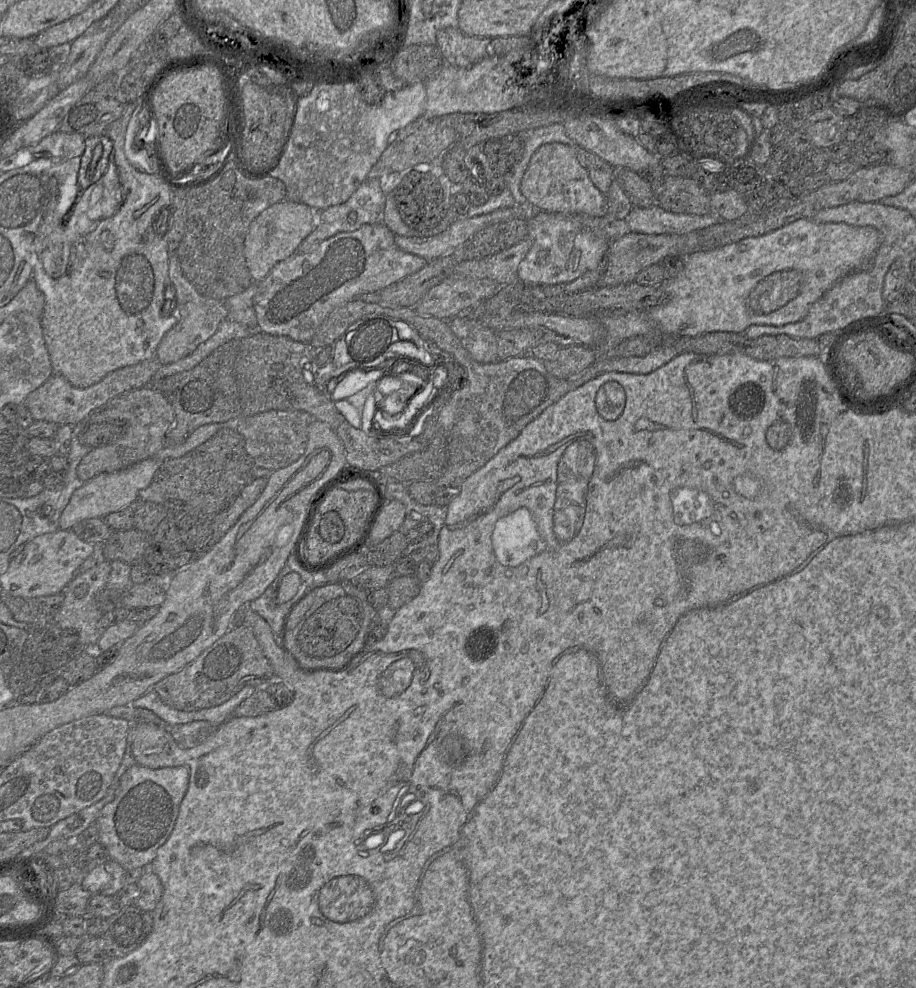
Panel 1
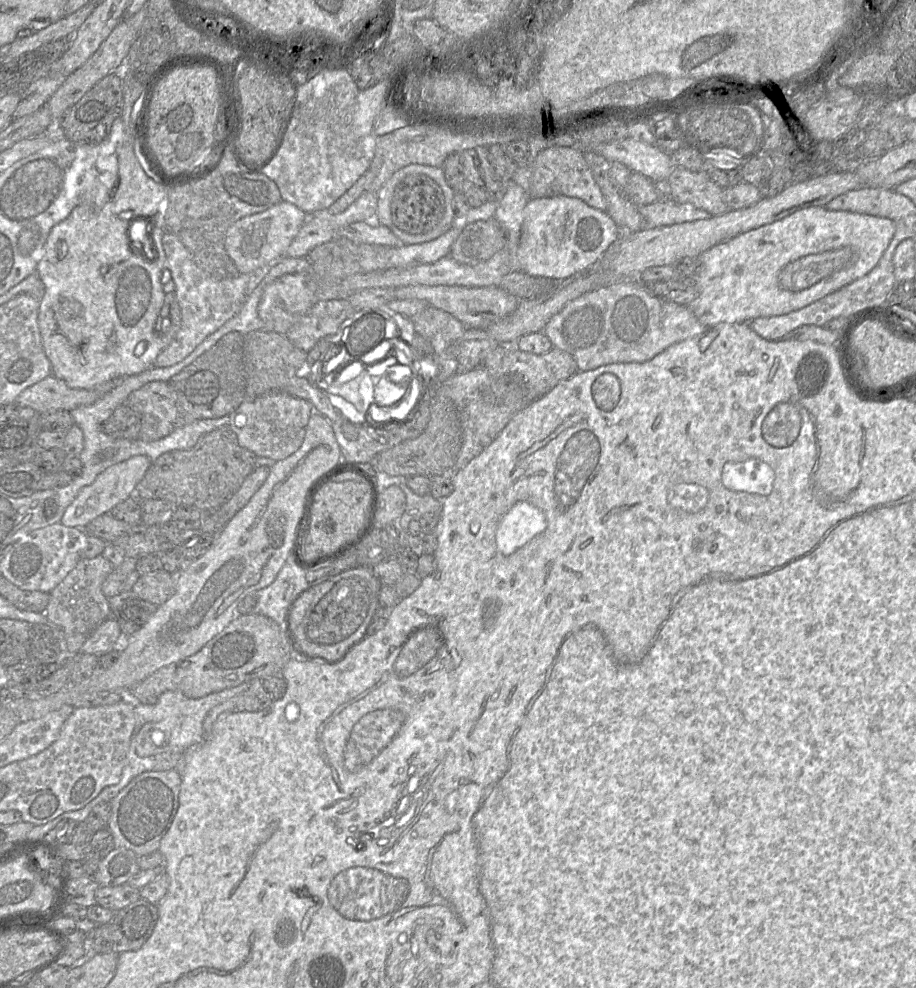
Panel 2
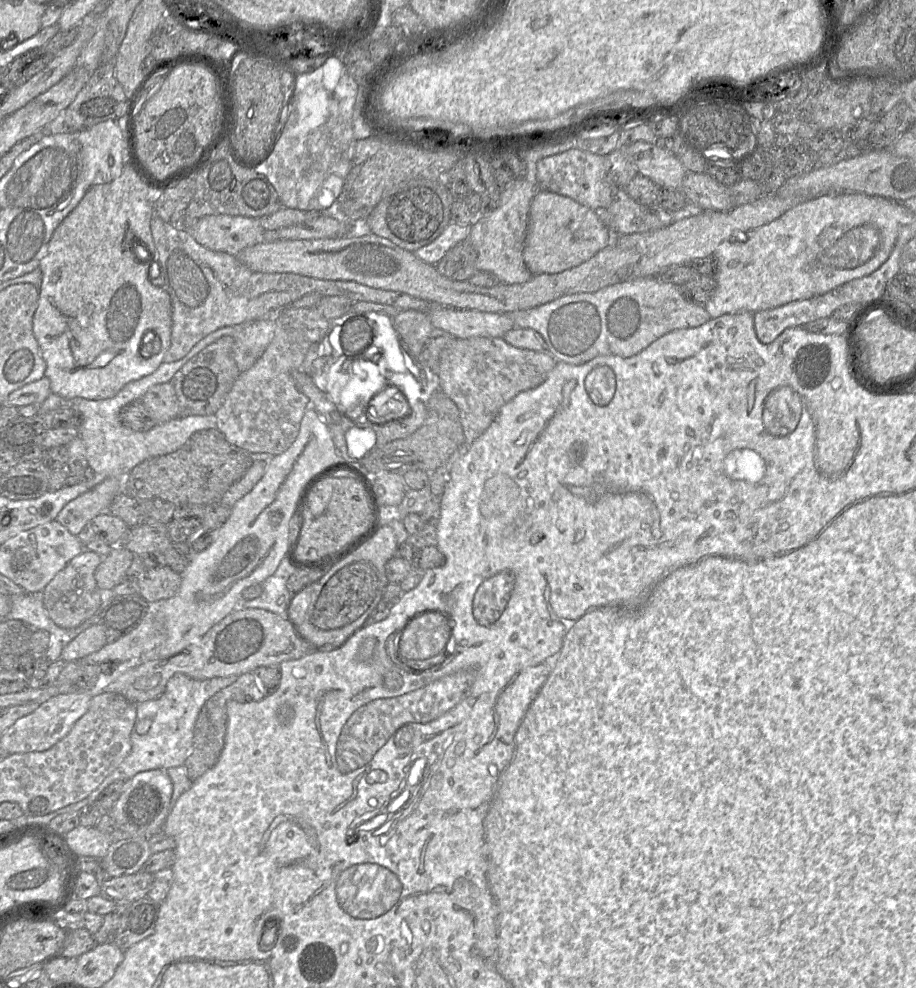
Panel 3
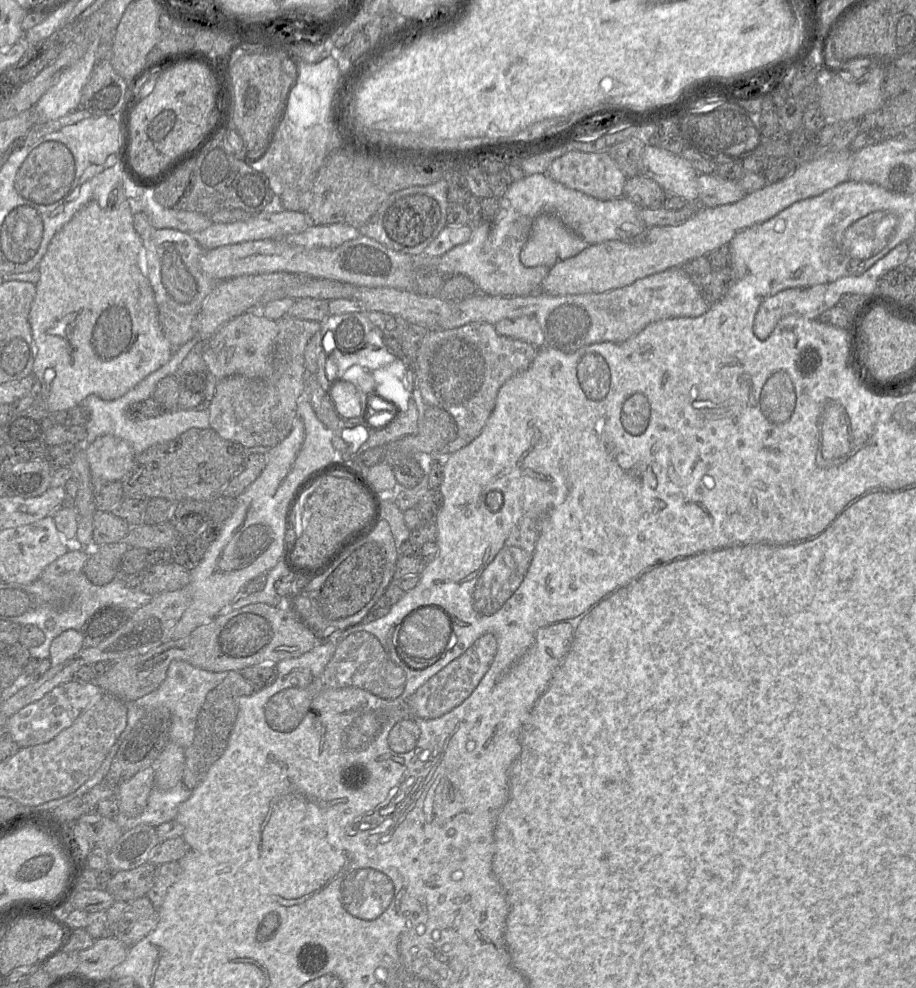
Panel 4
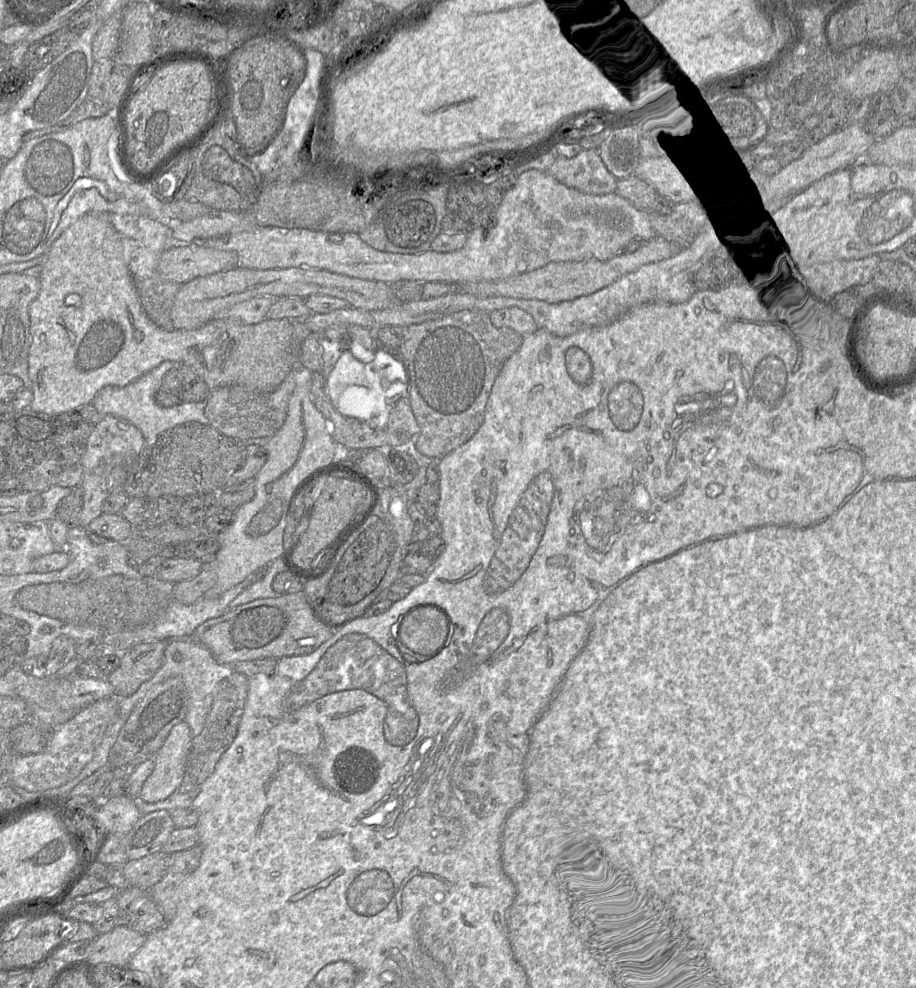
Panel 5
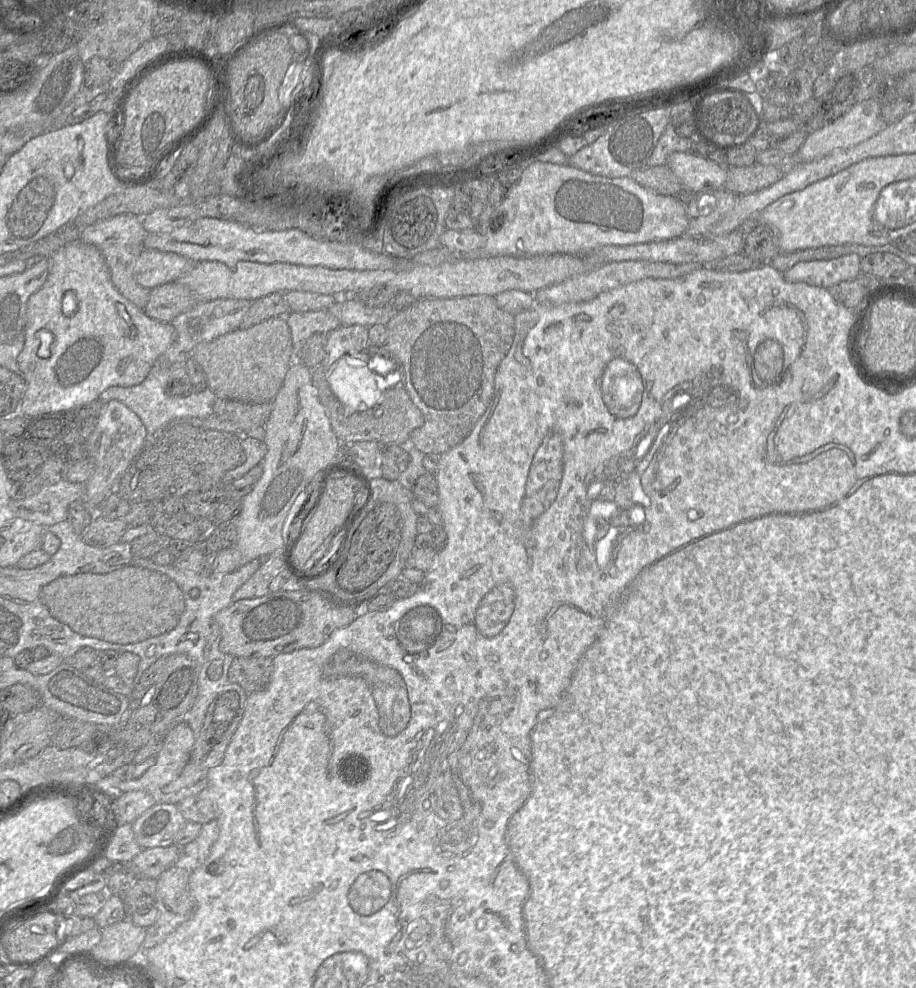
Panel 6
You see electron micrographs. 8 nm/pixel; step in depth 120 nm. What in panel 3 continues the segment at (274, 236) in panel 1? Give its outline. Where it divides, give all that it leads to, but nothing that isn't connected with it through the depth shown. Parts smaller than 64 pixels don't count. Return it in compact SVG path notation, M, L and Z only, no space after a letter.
M230 215L205 216L184 229L204 247L233 256L264 242L265 232L258 218Z

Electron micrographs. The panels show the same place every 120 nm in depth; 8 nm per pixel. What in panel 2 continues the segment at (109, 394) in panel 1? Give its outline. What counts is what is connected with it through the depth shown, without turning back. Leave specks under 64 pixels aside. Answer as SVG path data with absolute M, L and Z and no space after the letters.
M50 375L26 388L16 399L20 407L30 407L38 413L58 410L72 411L77 407L96 402L108 391L117 387L122 379L113 379L92 389L75 389Z

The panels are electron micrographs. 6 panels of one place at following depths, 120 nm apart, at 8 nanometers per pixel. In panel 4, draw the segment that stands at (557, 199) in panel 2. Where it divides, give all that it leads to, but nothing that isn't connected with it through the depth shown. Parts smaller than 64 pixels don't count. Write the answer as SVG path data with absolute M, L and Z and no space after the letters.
M541 214L532 223L520 260L525 267L551 268L560 261L576 256L588 246L584 239L565 227L557 217Z

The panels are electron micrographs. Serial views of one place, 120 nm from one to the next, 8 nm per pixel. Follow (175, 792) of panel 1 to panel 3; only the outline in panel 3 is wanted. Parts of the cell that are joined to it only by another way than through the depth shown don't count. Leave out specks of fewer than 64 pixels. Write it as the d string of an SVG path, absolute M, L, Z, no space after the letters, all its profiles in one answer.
M151 769L137 773L128 783L109 811L117 826L131 837L146 837L162 831L162 827L172 809L172 781L164 769Z

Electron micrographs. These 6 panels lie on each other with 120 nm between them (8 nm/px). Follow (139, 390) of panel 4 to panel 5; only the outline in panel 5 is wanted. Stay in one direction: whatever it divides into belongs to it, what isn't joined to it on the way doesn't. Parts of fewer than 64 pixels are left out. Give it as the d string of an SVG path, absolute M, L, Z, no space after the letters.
M166 360L126 386L105 386L97 392L92 404L100 416L113 415L136 426L143 434L145 445L155 443L159 434L178 424L208 424L205 415L206 401L182 402L171 407L161 407L155 403L154 395L161 387L164 375L174 366L176 363Z

